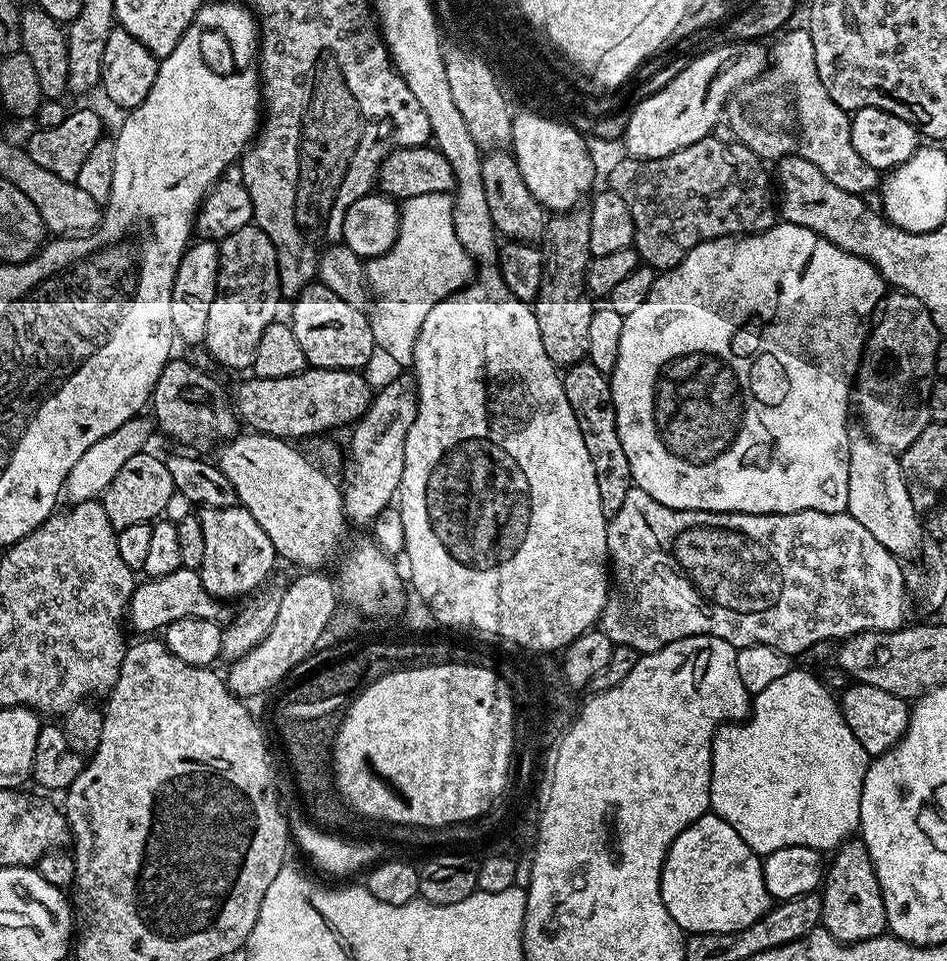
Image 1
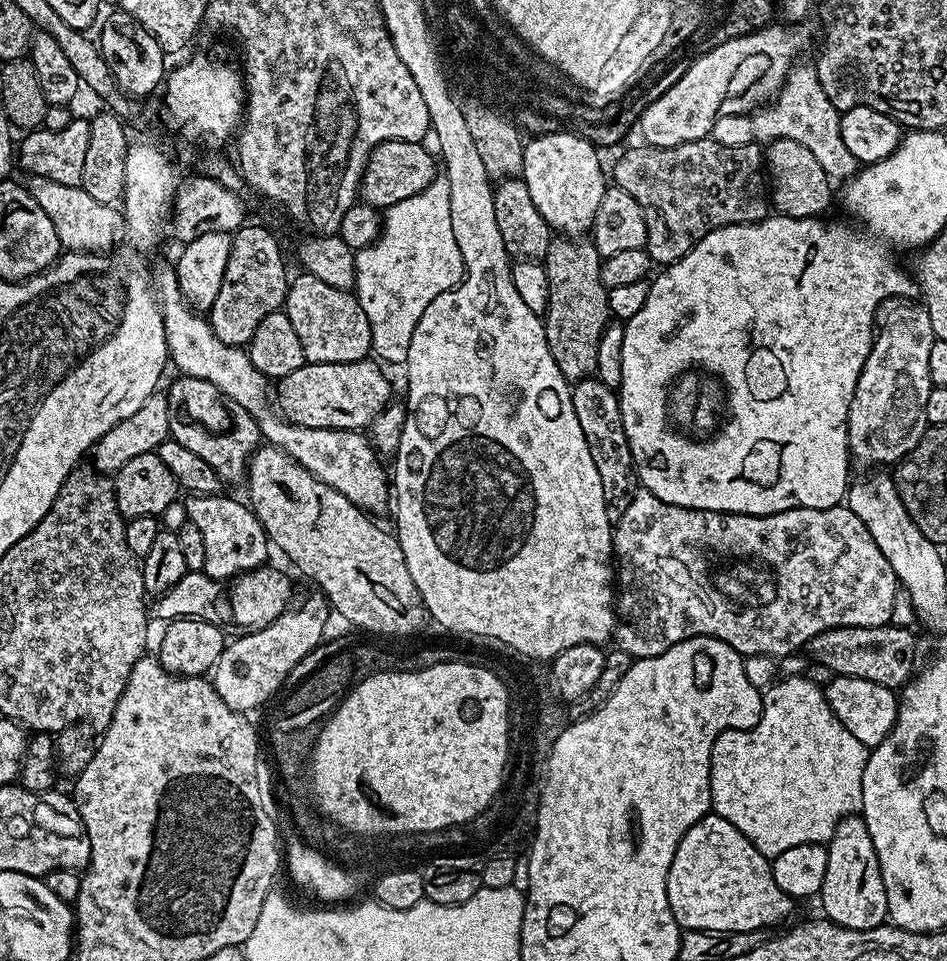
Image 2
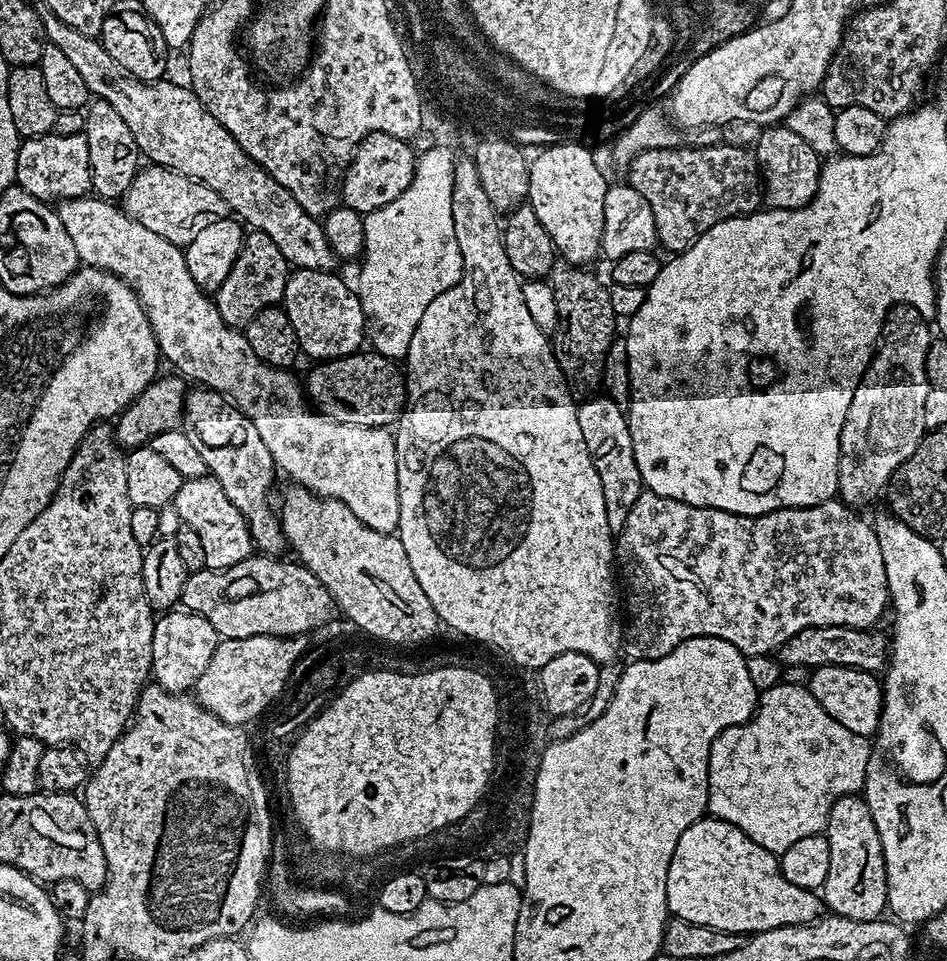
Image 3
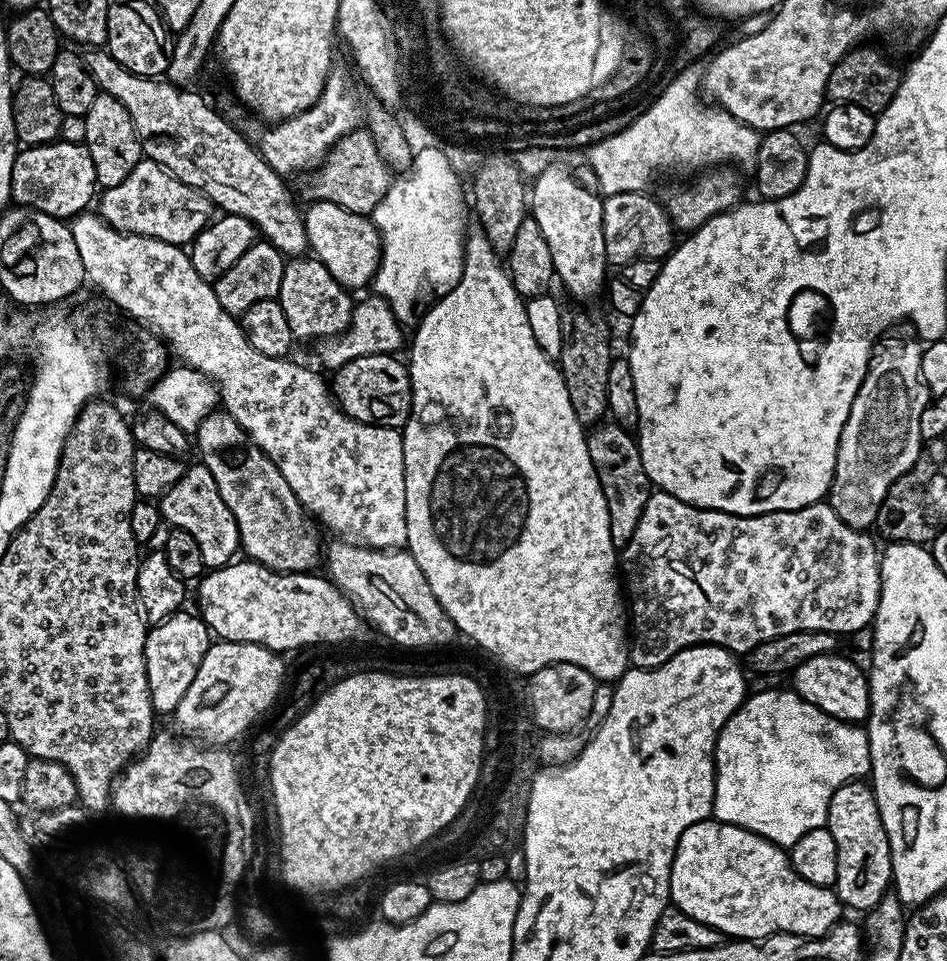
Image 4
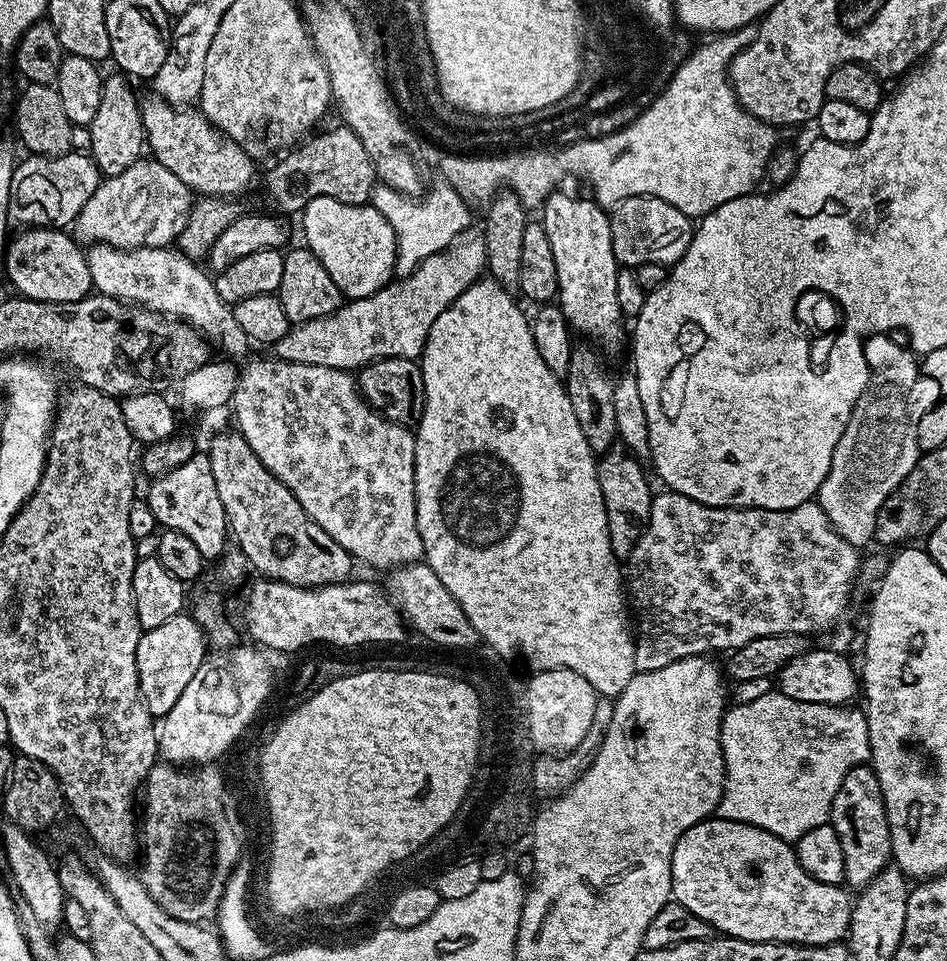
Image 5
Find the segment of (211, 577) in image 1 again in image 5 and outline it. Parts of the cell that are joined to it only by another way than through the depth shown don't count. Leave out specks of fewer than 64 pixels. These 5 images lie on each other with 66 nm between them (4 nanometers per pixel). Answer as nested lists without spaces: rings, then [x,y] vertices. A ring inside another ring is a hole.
[[[207,454],[192,456],[190,462],[182,462],[178,470],[157,476],[149,484],[152,485],[148,488],[146,499],[161,529],[182,530],[182,534],[186,534],[186,538],[191,538],[198,545],[198,550],[202,550],[205,561],[212,562],[224,555],[224,543],[230,540],[228,516],[224,512],[222,498],[218,498],[218,486]]]

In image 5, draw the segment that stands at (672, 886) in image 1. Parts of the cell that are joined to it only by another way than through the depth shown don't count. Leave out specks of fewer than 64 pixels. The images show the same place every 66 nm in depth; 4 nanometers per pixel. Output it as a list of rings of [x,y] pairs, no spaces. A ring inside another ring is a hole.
[[[699,820],[678,838],[672,855],[672,895],[690,914],[698,914],[717,933],[739,940],[775,944],[839,944],[848,935],[853,901],[841,885],[818,882],[802,870],[796,849],[758,826],[733,820]]]

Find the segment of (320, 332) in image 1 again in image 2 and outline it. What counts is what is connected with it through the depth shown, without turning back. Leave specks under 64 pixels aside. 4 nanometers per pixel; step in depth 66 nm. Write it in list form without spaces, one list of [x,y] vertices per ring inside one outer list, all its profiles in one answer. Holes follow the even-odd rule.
[[[301,271],[300,276],[293,275],[288,286],[288,296],[284,299],[283,312],[290,318],[298,339],[302,342],[305,361],[309,364],[318,362],[358,362],[372,352],[370,338],[370,322],[366,322],[366,314],[362,314],[362,306],[355,295],[347,288],[329,286],[322,278],[314,278],[314,274]]]

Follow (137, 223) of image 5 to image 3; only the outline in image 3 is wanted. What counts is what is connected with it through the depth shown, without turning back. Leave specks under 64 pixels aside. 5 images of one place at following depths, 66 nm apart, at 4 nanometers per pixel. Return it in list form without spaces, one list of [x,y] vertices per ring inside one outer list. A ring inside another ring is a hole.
[[[153,163],[137,171],[128,195],[123,197],[122,211],[134,222],[146,226],[146,230],[154,230],[154,234],[166,238],[166,242],[181,246],[194,242],[195,236],[206,226],[230,216],[226,202],[218,198],[210,186],[202,186],[202,182]]]

